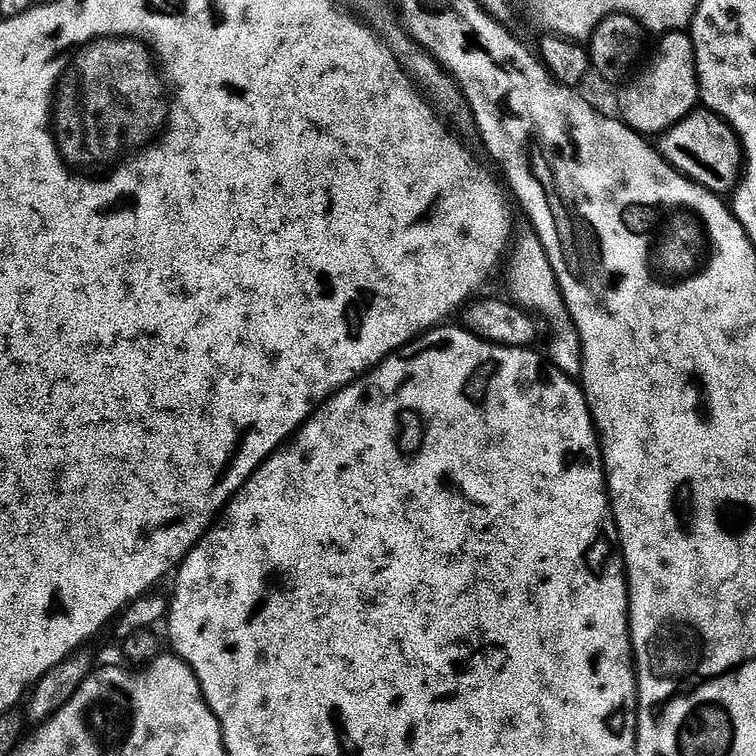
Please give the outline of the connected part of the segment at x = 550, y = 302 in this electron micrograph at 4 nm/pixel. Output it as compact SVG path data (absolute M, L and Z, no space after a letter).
M535 234L522 237L517 246L515 243L514 252L515 248L516 269L512 272L511 299L521 308L526 308L529 312L537 314L546 322L548 319L553 332L552 345L548 348L549 354L552 355L551 367L557 368L564 376L579 377L584 365L580 335L575 322L572 320L572 315L568 313L564 296L560 292L560 283L550 266L550 258L546 258L546 250Z

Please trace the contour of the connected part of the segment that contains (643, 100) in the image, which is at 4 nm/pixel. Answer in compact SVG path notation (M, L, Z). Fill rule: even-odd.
M681 30L671 35L661 35L659 40L660 45L657 46L652 61L644 69L641 67L635 73L636 80L629 79L629 84L618 95L619 119L641 134L663 134L698 108L696 51L689 42L689 33ZM680 44L684 44L684 52L676 52Z

